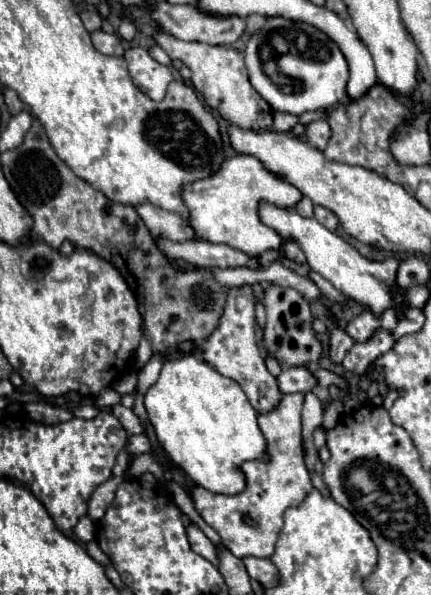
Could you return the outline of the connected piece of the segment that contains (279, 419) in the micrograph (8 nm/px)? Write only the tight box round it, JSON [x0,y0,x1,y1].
[162,392,312,558]

